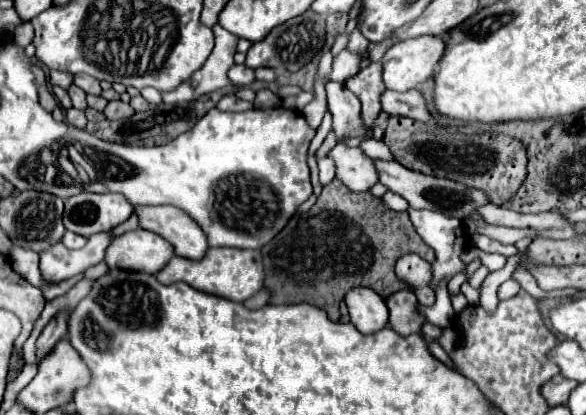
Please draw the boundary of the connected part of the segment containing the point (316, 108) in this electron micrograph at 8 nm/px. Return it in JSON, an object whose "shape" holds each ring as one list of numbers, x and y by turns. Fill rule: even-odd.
{"shape":[[316,74,316,78,314,78,314,100,302,110,302,114,304,114,304,118,306,118,306,122,308,122,310,128,318,128,320,122,322,122,322,118,324,118,324,114,326,114,324,84,326,84,324,78,320,78]]}

